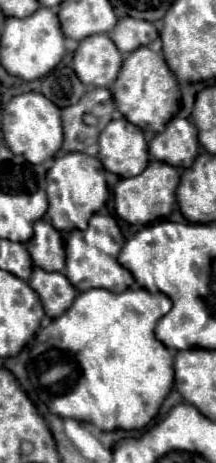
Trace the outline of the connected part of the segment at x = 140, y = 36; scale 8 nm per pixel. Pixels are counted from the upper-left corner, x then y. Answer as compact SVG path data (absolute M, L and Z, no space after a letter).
M123 17L115 25L115 29L109 33L109 37L113 39L113 43L117 45L117 49L121 53L131 53L137 47L149 45L159 35L157 35L157 29L153 27L153 23L149 23L149 21L135 21L133 17Z

